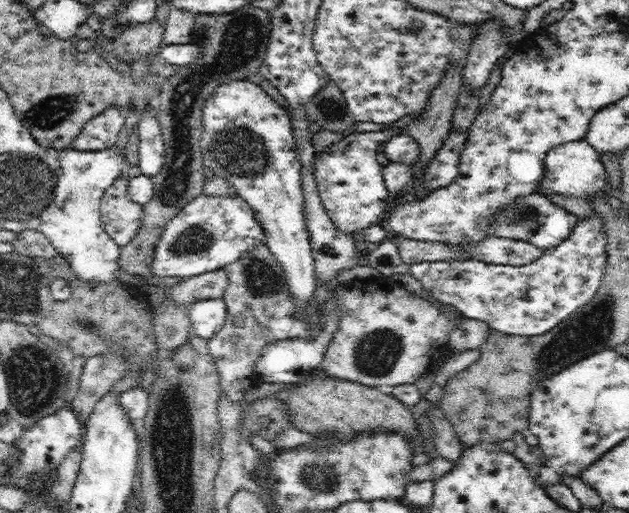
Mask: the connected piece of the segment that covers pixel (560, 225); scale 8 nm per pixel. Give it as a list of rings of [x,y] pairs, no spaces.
[[[536,191],[500,208],[488,228],[488,236],[525,240],[544,251],[560,246],[572,233],[578,221],[577,215],[553,204],[550,198],[542,196]]]

